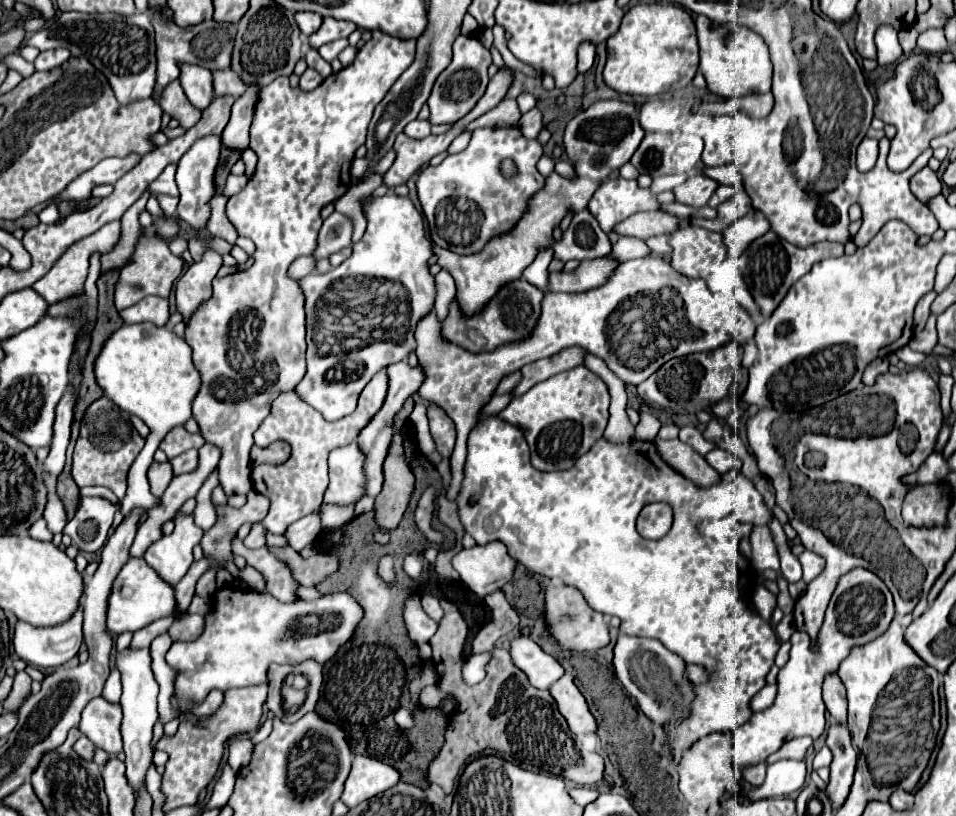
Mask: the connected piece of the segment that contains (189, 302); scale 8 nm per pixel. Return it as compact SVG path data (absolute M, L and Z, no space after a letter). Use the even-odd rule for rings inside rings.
M207 250L203 254L203 260L191 264L187 272L179 278L175 296L177 310L183 314L185 322L199 308L199 304L211 296L211 280L217 276L221 266L223 266L221 256L217 252Z

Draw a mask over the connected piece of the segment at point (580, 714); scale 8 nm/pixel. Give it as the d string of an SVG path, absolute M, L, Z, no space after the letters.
M565 674L551 686L551 696L555 698L559 712L565 716L573 734L583 736L597 730L597 722L587 708L587 702L579 688L573 684L573 676Z

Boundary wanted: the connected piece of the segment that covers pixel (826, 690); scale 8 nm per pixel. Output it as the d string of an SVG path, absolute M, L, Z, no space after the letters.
M837 672L827 674L823 682L823 700L827 710L837 722L847 722L847 698L845 698L845 688Z

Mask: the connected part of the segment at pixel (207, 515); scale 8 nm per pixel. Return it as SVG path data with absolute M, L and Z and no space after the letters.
M217 472L209 476L209 480L203 484L203 488L197 492L197 506L195 506L195 524L203 530L209 530L217 522L217 512L211 504L211 490L219 484Z

